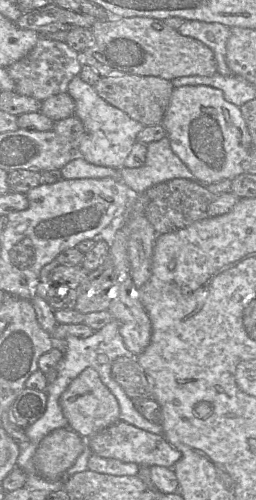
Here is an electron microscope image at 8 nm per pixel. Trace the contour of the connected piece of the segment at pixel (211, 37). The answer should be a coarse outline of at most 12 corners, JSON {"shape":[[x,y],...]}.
{"shape":[[186,20],[177,32],[201,41],[215,55],[219,74],[226,63],[230,27]]}

